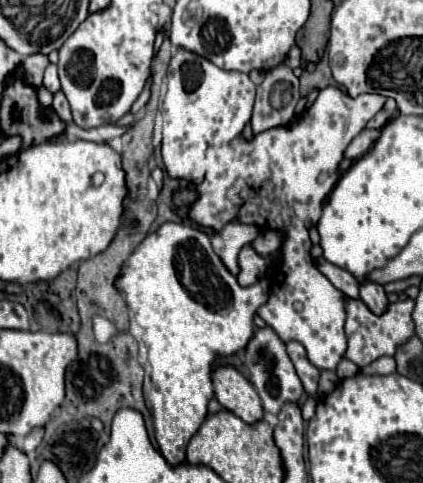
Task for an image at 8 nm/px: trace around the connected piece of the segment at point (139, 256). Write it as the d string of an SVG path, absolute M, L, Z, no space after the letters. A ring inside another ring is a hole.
M166 222L156 232L148 234L140 246L130 254L128 262L120 268L114 286L124 294L126 306L134 312L134 320L144 330L142 342L148 348L148 360L152 364L152 416L156 442L162 456L170 464L182 464L186 460L186 444L198 432L200 424L208 416L208 400L212 398L212 364L218 356L228 356L246 346L252 336L252 318L260 304L268 300L268 282L262 280L254 286L240 288L236 276L228 272L222 260L210 246L206 232L188 224Z

